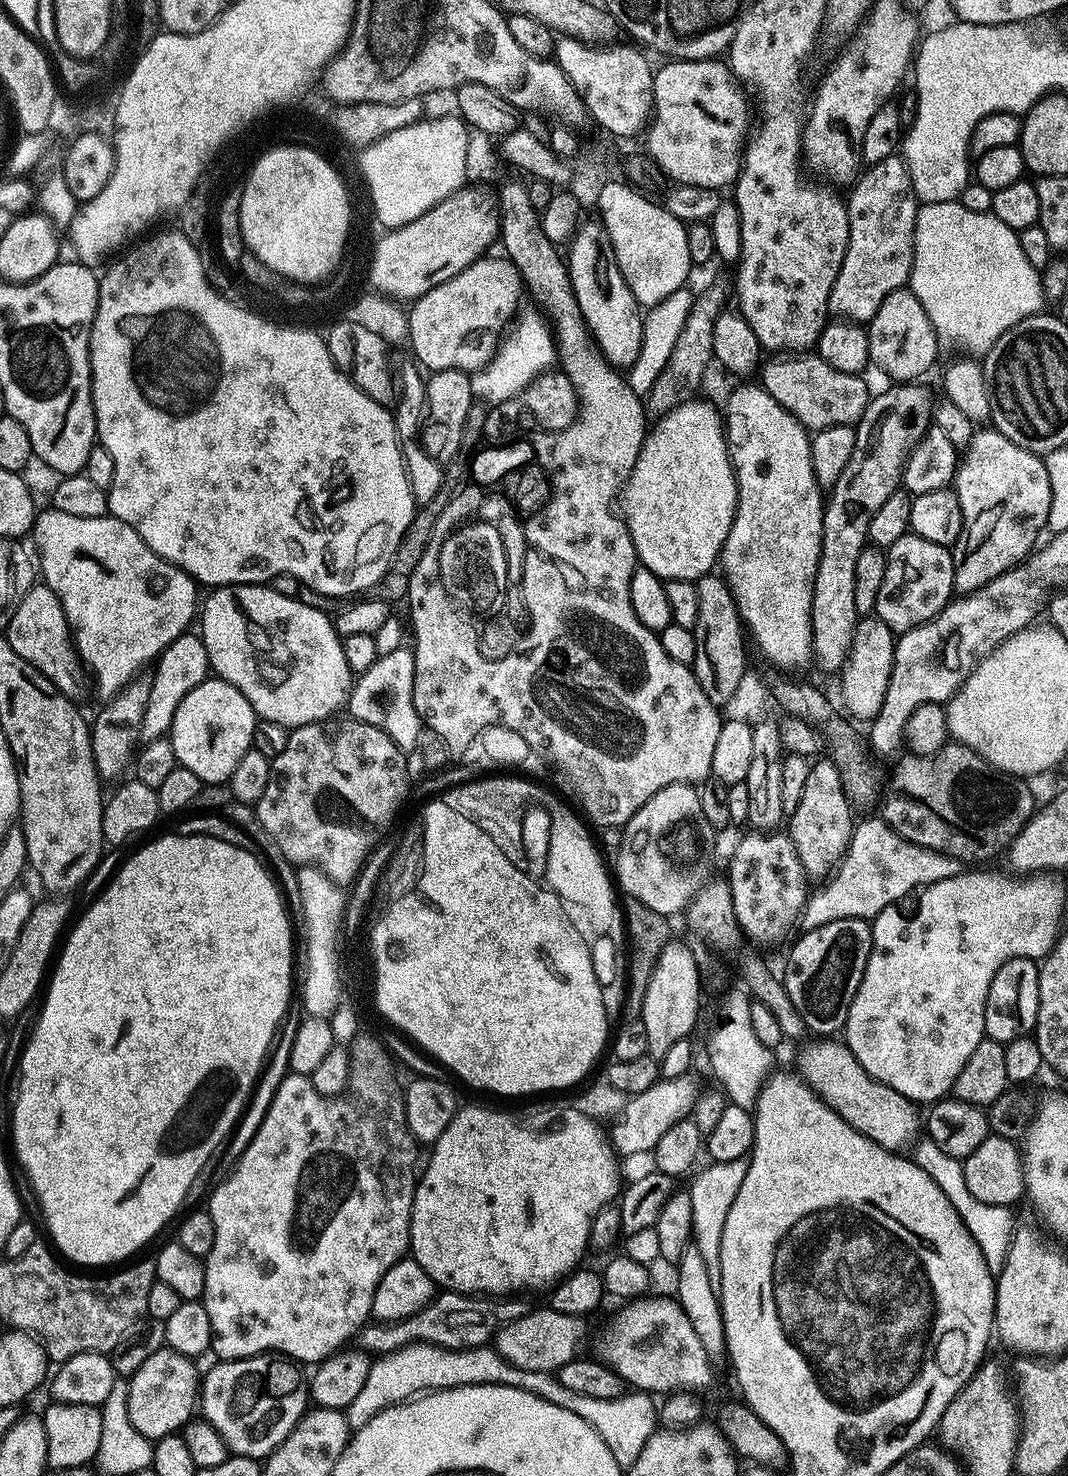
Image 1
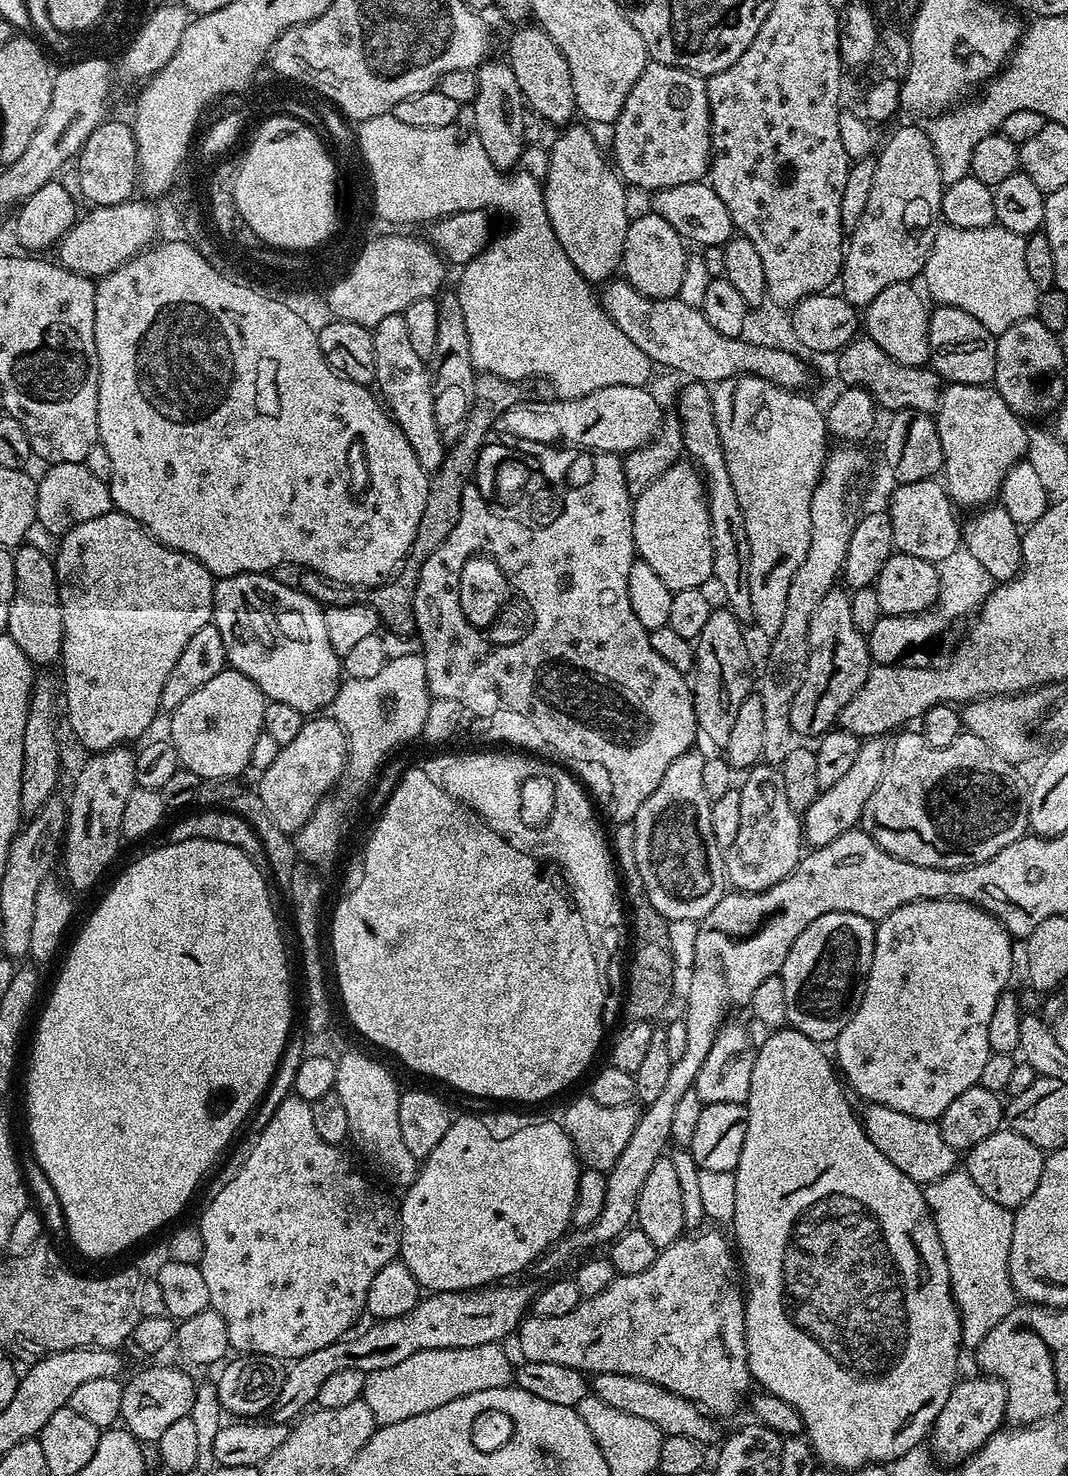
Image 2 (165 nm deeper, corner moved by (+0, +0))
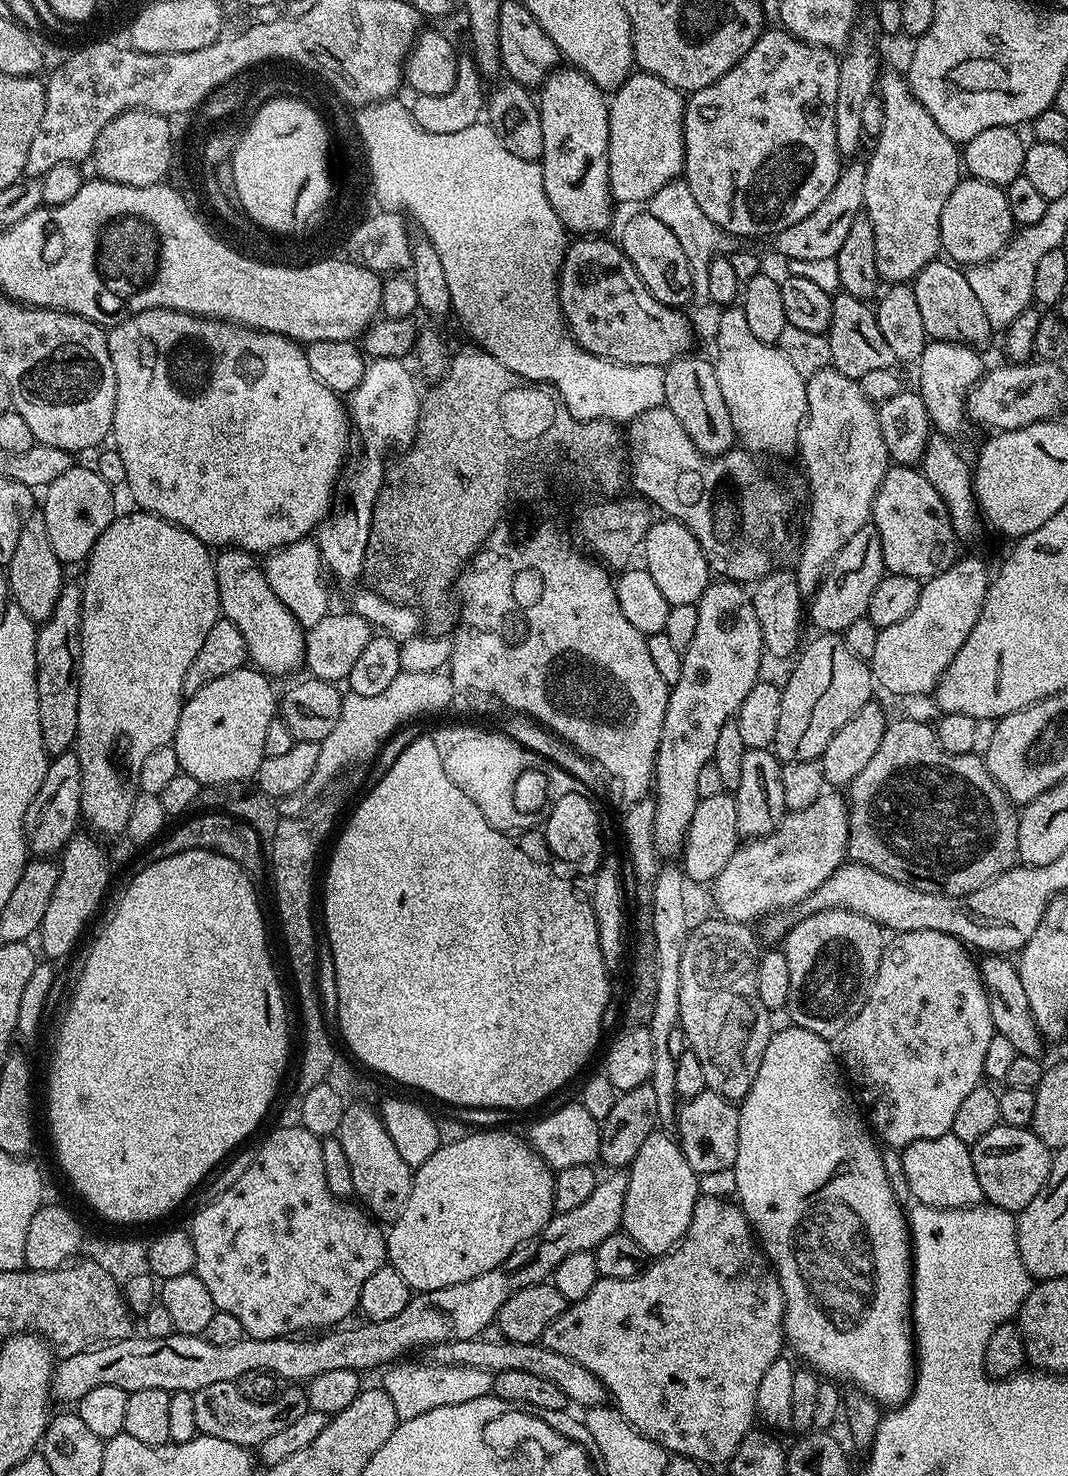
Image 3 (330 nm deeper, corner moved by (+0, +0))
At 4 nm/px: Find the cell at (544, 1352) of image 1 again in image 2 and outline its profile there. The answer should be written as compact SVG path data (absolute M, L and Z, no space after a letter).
M704 1231L681 1236L657 1255L650 1270L617 1276L602 1294L581 1299L570 1314L562 1314L559 1318L529 1315L514 1336L520 1343L521 1357L530 1362L558 1362L558 1366L570 1366L585 1374L609 1372L646 1378L646 1382L654 1382L694 1401L713 1417L730 1415L739 1406L748 1384L753 1383L746 1354L746 1288L729 1237L720 1232Z

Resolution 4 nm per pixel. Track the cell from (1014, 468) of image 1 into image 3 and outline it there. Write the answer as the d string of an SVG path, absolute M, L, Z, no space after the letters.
M932 340L925 344L920 355L920 385L918 391L928 411L931 427L937 433L955 437L955 432L966 424L964 401L966 390L973 388L986 371L986 363L977 349L970 344L958 344L955 340Z

